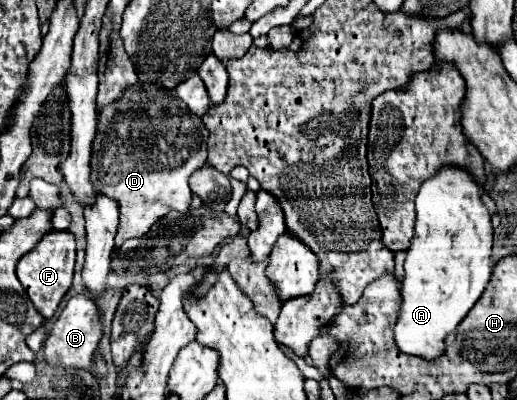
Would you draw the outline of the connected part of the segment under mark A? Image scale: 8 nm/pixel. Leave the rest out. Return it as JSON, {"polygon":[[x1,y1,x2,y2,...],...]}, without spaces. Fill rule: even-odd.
{"polygon":[[442,169,416,195,416,227,406,253,402,305,394,343,406,355,434,361,444,355,444,339,480,299,492,275,492,217,480,201,482,189,462,169]]}

